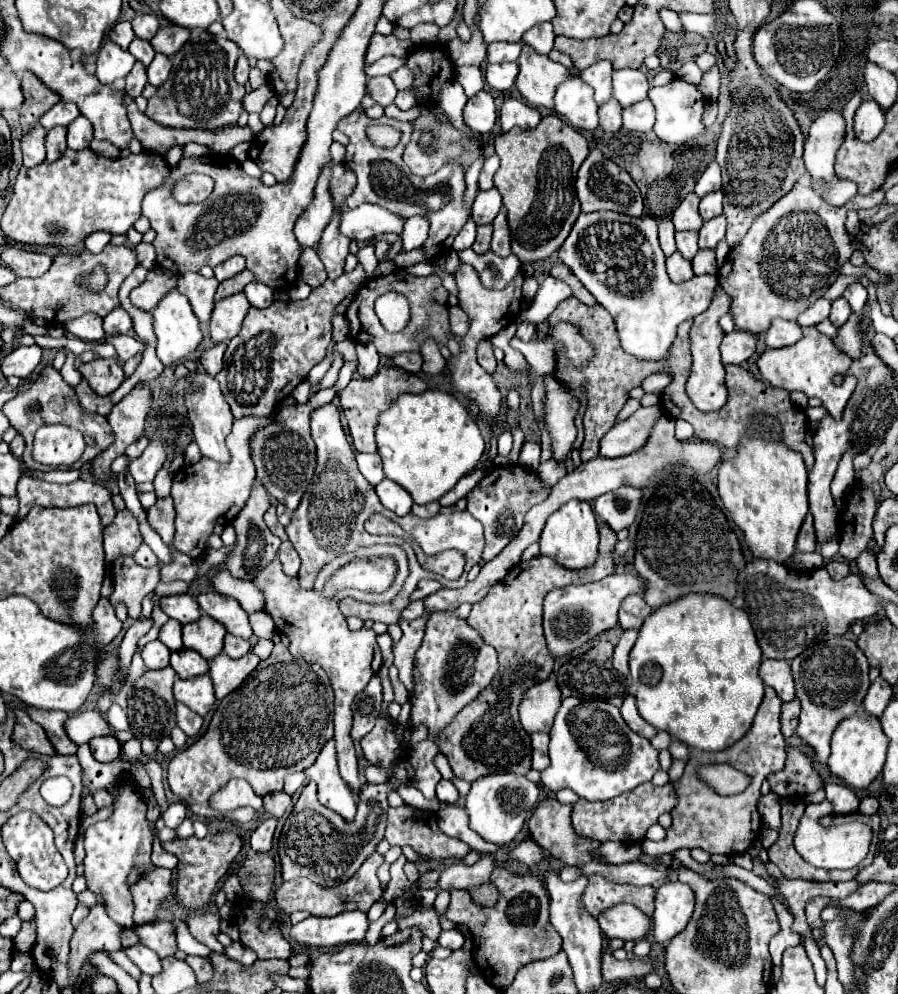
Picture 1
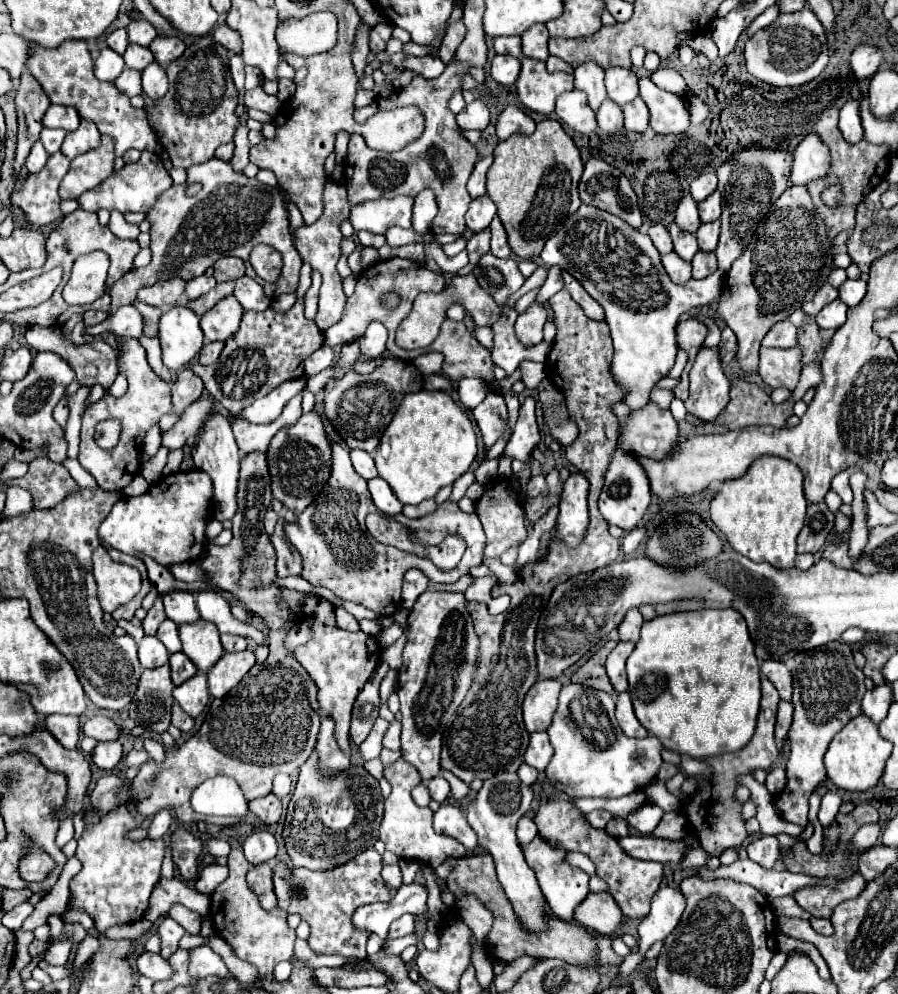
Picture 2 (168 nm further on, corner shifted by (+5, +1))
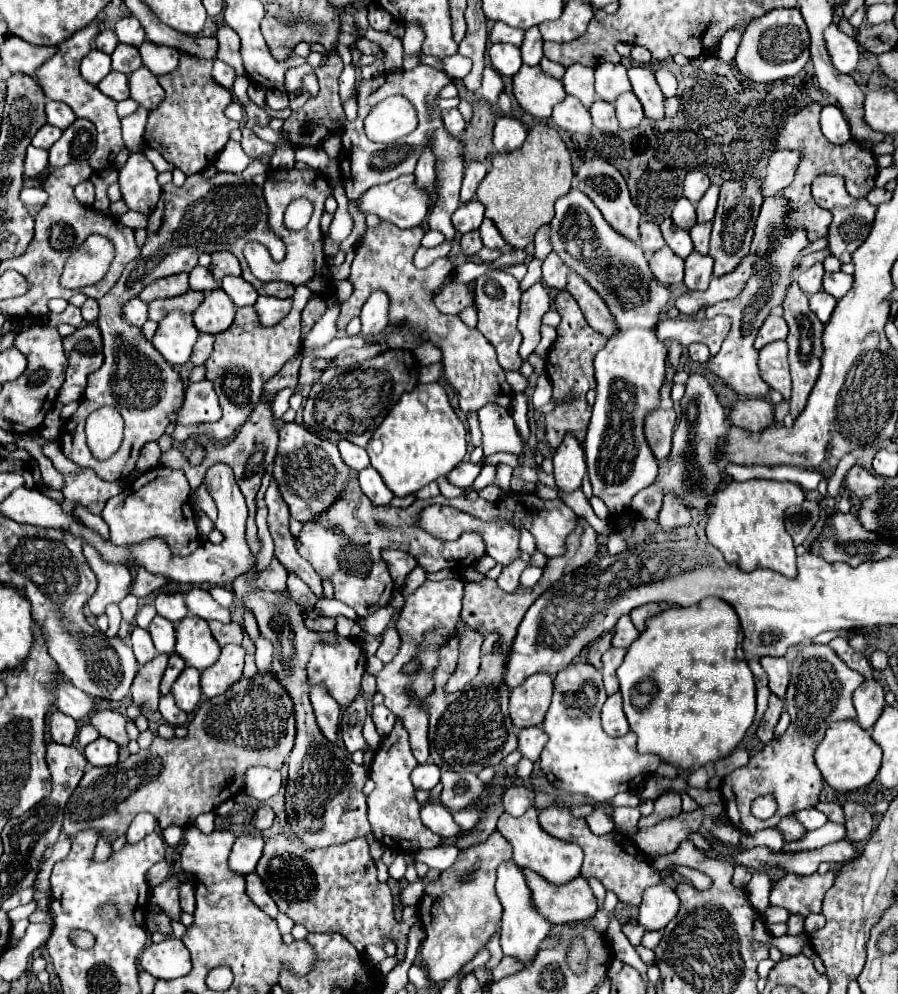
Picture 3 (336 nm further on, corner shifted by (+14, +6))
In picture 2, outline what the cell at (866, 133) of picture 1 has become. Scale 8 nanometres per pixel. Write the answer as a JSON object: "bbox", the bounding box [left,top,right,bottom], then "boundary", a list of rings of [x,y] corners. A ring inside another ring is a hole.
{"bbox":[840,99,864,143],"boundary":[[[850,99],[842,109],[840,109],[840,131],[848,143],[858,143],[864,139],[862,131],[862,117],[858,115],[858,103]]]}

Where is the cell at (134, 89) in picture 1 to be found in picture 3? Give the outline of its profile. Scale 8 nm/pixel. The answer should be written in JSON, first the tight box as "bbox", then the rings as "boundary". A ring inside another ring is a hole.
{"bbox":[99,70,129,102],"boundary":[[[113,70],[111,74],[107,74],[107,78],[103,82],[99,82],[99,90],[105,96],[113,98],[115,102],[127,100],[129,98],[129,82],[127,82],[127,76]]]}

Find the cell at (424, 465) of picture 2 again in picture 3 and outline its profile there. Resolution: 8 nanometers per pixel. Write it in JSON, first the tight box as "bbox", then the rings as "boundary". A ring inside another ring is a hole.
{"bbox":[367,384,467,496],"boundary":[[[417,384],[413,392],[403,394],[375,430],[367,452],[371,466],[381,474],[387,488],[395,496],[407,496],[425,484],[449,474],[465,456],[467,430],[449,404],[441,384]],[[374,451],[377,451],[375,454]]]}

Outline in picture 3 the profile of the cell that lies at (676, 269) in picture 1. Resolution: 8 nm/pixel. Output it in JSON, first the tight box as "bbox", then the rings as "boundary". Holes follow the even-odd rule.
{"bbox":[649,246,683,286],"boundary":[[[669,246],[655,252],[649,258],[649,266],[651,266],[653,276],[665,286],[683,282],[683,260],[679,256],[675,256]]]}

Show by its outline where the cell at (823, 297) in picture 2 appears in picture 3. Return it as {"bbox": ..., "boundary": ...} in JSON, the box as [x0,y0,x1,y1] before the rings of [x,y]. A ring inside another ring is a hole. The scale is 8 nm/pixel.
{"bbox":[797,262,823,294],"boundary":[[[815,262],[809,270],[805,270],[805,272],[799,274],[797,282],[799,282],[799,286],[801,286],[803,292],[815,294],[815,292],[821,290],[821,278],[823,278],[823,264]]]}

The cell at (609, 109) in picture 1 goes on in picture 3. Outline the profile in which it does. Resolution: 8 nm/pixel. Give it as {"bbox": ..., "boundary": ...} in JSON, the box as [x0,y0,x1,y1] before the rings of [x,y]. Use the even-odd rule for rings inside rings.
{"bbox":[589,100,619,132],"boundary":[[[603,100],[593,102],[593,106],[589,108],[591,116],[593,116],[593,124],[603,130],[603,132],[617,132],[619,130],[619,122],[615,116],[615,106]]]}

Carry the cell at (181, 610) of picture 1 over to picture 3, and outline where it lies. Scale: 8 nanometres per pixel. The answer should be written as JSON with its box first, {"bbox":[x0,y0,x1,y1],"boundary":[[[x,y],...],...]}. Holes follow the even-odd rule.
{"bbox":[155,592,189,622],"boundary":[[[161,592],[161,594],[157,594],[155,608],[157,608],[157,612],[161,616],[165,616],[171,622],[179,622],[189,612],[187,606],[185,606],[183,596],[177,594],[177,592]]]}

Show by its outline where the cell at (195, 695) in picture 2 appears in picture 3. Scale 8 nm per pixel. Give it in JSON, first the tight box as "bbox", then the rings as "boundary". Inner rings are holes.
{"bbox":[171,668,201,712],"boundary":[[[185,668],[183,674],[175,680],[171,694],[175,696],[177,706],[183,712],[193,712],[201,700],[201,686],[199,686],[199,670]]]}

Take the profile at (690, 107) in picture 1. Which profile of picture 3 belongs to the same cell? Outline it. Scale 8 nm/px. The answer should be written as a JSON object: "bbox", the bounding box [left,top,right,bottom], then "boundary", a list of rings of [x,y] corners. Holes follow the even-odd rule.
{"bbox":[629,66,665,120],"boundary":[[[633,66],[633,68],[629,68],[629,80],[631,80],[635,96],[643,104],[645,116],[651,118],[651,120],[663,118],[663,100],[665,100],[665,96],[657,86],[655,74],[647,68]]]}

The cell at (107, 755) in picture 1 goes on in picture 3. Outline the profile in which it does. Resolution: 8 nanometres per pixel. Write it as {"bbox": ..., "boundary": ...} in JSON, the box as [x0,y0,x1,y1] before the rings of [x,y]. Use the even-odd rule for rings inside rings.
{"bbox":[85,738,119,766],"boundary":[[[97,738],[85,746],[85,756],[91,766],[113,766],[119,758],[119,746],[113,740]]]}

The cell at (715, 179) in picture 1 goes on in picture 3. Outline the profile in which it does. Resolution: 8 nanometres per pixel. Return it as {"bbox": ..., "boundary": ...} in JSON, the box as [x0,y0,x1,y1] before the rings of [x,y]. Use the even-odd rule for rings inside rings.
{"bbox":[683,170,711,204],"boundary":[[[693,170],[687,174],[685,178],[685,184],[683,184],[683,196],[691,202],[691,204],[697,204],[699,198],[707,192],[707,188],[711,186],[709,182],[709,176],[699,172],[699,170]]]}

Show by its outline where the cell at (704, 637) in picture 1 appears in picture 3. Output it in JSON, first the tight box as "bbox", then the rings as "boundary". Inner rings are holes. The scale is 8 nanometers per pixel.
{"bbox":[617,598,755,770],"boundary":[[[705,598],[697,606],[671,608],[647,622],[647,630],[641,632],[641,636],[629,646],[625,660],[617,670],[617,680],[621,684],[621,696],[623,696],[623,712],[629,720],[631,730],[637,734],[637,752],[639,754],[655,754],[667,764],[679,766],[681,770],[691,770],[693,766],[707,766],[709,762],[727,758],[743,742],[745,732],[749,730],[749,726],[753,724],[753,718],[755,718],[755,682],[753,682],[753,674],[747,666],[741,642],[743,642],[743,630],[737,622],[737,614],[729,604],[721,602],[719,598]]]}

